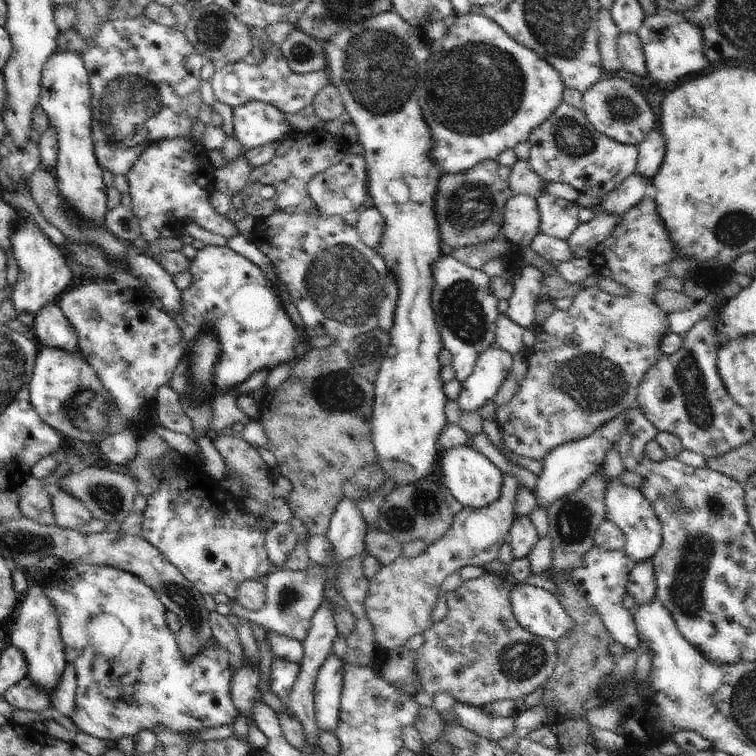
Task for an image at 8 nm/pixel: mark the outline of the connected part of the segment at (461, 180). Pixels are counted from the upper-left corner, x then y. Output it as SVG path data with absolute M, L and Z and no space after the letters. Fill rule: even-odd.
M488 159L470 170L442 176L436 194L436 220L440 224L441 239L452 248L488 243L500 234L505 204L515 192L498 175L498 166L497 161Z

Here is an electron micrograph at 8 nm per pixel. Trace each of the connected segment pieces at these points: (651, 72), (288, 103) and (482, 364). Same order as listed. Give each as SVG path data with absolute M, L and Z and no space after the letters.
M682 13L646 16L636 33L643 46L647 74L658 82L676 84L692 74L700 74L702 70L708 68L701 28L685 19Z
M268 40L261 49L264 58L258 64L248 58L217 67L209 82L218 101L233 109L250 101L262 101L273 104L283 113L296 114L312 104L318 92L330 83L327 68L304 74L295 73L275 42Z
M496 345L488 347L476 361L472 374L463 382L457 398L460 408L476 412L488 399L494 398L499 384L512 371L513 354Z

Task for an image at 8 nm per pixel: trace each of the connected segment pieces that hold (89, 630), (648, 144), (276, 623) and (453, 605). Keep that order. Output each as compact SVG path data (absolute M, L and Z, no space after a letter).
M64 561L43 579L40 586L55 608L65 659L77 674L76 708L70 718L82 733L114 743L122 737L132 738L141 730L156 732L159 726L182 735L235 723L239 712L230 694L229 652L212 638L211 645L190 660L185 659L175 633L167 627L167 609L141 579L117 568Z
M657 129L651 130L637 147L639 153L634 174L644 179L653 179L666 152L664 135Z
M312 565L303 571L274 568L264 579L266 585L266 604L256 612L249 611L236 600L230 601L230 613L247 621L254 621L266 632L274 631L302 641L307 637L314 613L319 609L324 599L324 589L327 582L327 568L324 565Z
M485 572L482 576L470 579L468 582L460 585L460 588L447 593L445 598L448 606L448 613L442 620L434 623L432 628L429 628L426 632L423 632L422 636L425 638L424 644L415 652L414 669L415 674L419 678L422 692L426 692L432 696L446 692L451 694L457 702L464 702L469 705L484 708L486 706L490 706L491 702L502 699L514 699L521 702L524 696L534 692L538 686L544 686L545 682L548 678L550 678L552 672L554 672L557 663L557 646L554 641L551 641L546 637L532 634L531 632L528 632L528 629L522 628L520 624L518 624L516 617L513 615L510 602L510 593L512 592L512 589L513 584L507 582L504 576Z

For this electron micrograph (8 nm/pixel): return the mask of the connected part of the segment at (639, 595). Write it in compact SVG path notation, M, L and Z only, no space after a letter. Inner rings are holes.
M651 559L636 563L629 576L627 593L634 598L635 604L630 611L635 611L640 605L645 605L654 599L657 591L657 580Z

